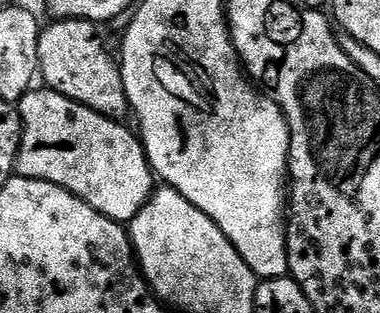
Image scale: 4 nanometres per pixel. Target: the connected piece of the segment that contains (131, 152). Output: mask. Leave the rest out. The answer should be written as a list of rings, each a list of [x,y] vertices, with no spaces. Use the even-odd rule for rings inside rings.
[[[38,87],[17,102],[16,108],[22,116],[22,142],[18,148],[16,173],[19,177],[31,177],[47,181],[56,187],[68,190],[108,219],[128,223],[140,212],[156,188],[156,177],[146,160],[139,134],[121,120],[106,117],[92,111],[54,89]]]

